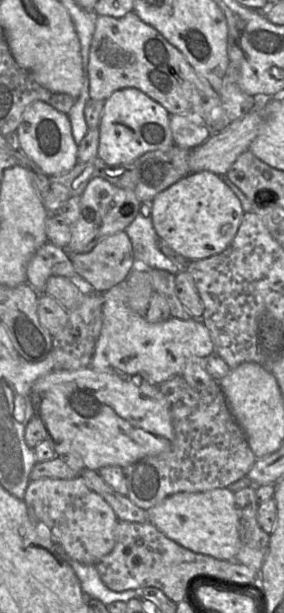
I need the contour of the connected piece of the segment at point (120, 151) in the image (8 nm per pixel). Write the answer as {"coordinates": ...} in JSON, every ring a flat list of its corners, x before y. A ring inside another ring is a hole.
{"coordinates":[[137,88,117,90,104,101,99,129,97,157,109,166,133,162,147,152,167,150,174,145,169,126,170,114,158,102]]}

